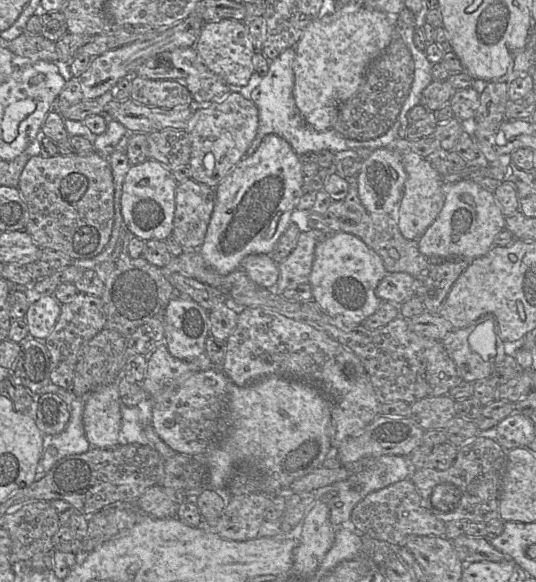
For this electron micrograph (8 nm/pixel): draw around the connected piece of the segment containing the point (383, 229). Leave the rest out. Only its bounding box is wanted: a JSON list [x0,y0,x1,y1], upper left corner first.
[291,177,441,278]

